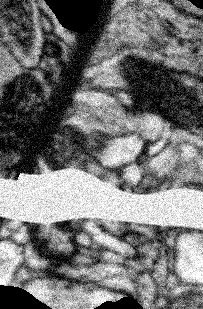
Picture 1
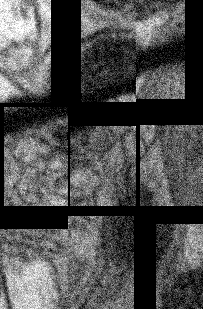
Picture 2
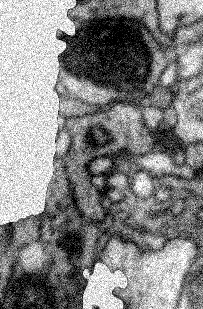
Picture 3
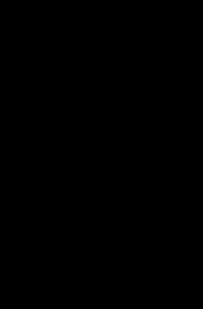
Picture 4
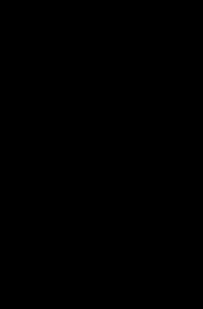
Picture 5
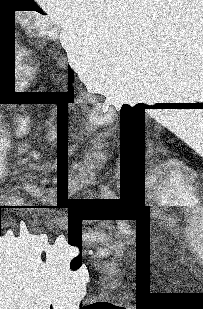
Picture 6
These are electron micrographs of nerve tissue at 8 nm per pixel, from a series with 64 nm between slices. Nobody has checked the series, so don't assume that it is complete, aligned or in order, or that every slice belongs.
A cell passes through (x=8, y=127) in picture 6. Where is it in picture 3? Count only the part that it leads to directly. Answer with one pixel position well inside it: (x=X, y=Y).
(x=149, y=285)

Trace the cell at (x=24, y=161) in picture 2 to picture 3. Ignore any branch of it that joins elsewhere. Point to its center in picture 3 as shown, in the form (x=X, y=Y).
(x=157, y=162)

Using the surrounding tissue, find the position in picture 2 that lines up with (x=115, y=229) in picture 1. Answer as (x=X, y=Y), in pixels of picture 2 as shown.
(x=39, y=184)

